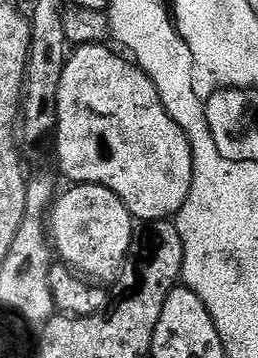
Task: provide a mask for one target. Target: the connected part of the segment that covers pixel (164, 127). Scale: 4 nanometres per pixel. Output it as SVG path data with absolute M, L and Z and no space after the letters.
M91 42L87 45L76 45L74 49L70 51L67 55L67 63L65 64L65 68L61 72L61 84L59 85L59 91L57 92L57 121L55 121L55 133L53 135L53 146L55 142L55 154L59 157L59 170L64 174L68 179L66 180L71 184L90 184L92 186L104 186L105 188L109 188L116 194L117 197L123 201L125 204L125 208L131 213L132 219L138 220L139 222L162 222L164 220L170 219L172 216L179 213L179 209L185 204L185 200L189 196L189 188L191 187L191 181L193 180L193 156L191 155L191 145L189 144L189 140L185 136L185 132L180 128L178 124L172 120L169 116L169 112L165 107L163 107L163 101L161 100L161 96L157 92L157 88L153 84L153 80L149 80L149 76L143 70L140 70L138 66L135 65L134 61L128 60L122 53L114 54L113 51L110 50L107 44L100 44L97 42Z

